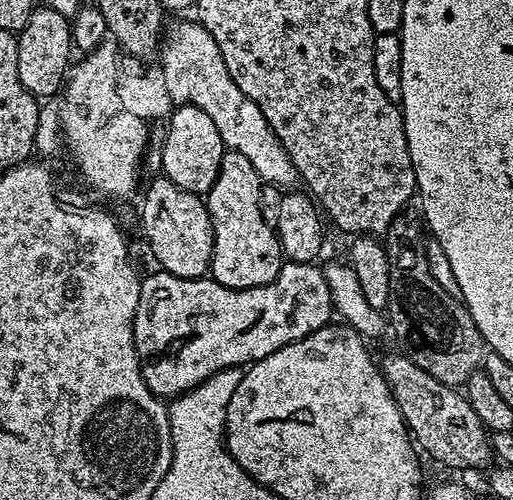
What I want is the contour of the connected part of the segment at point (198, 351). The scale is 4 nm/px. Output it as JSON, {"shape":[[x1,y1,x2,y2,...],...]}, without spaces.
{"shape":[[285,261,278,276,270,284,254,288,226,288,211,276,179,278,157,269,156,274,140,283,138,308,134,312,134,344,140,357,140,371,153,394,161,400,171,400,189,387,197,386,214,376,219,370,231,366,247,367,278,352,286,344,294,344,334,318,330,288,319,265,310,262]]}

